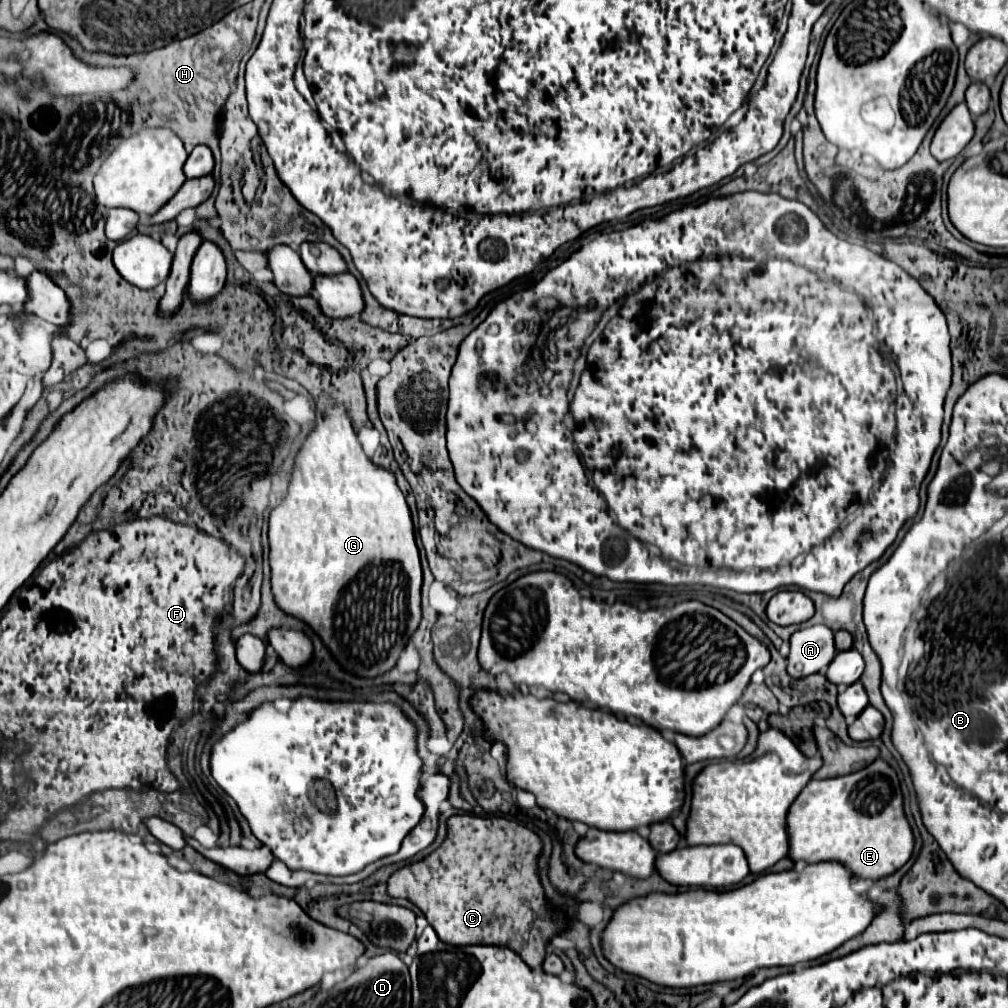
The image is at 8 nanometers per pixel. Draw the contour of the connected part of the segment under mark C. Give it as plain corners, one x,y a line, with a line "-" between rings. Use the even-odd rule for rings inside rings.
454,815
446,821
448,835
442,845
422,861
408,863
394,871
388,879
388,895
412,901
434,927
436,935
450,945
498,945
516,951
530,967
540,967
544,959
544,945
552,935
566,929
564,913
550,911
544,889
538,881
536,863
542,849
540,837
524,825
504,817
476,817

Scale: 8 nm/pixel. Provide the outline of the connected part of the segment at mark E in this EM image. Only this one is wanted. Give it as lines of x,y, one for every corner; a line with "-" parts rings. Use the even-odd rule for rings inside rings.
876,759
858,773
810,781
790,805
786,817
788,857
792,861
838,861
856,879
882,879
898,871
912,855
914,835
902,809
902,791
894,769

